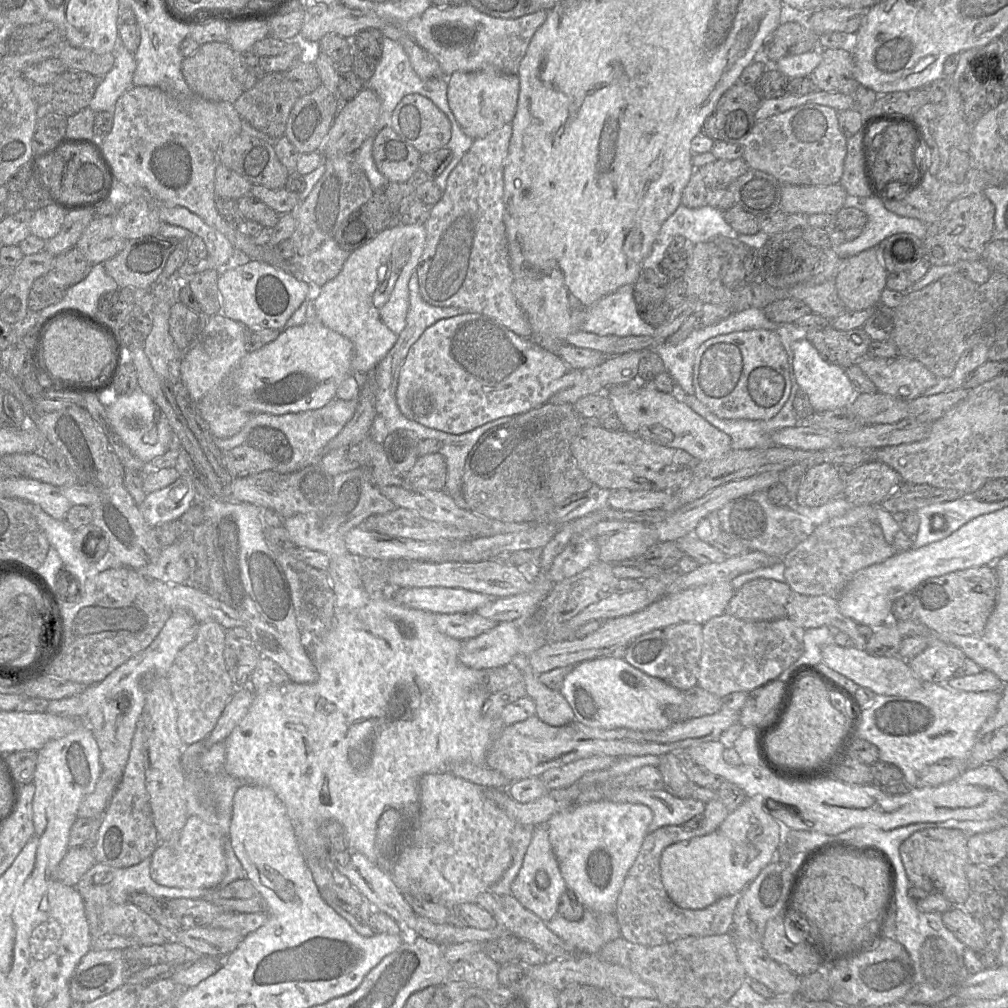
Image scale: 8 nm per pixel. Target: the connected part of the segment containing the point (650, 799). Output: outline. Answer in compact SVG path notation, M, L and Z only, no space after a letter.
M622 790L610 801L619 803L643 804L653 812L653 820L648 832L652 833L663 826L682 826L691 818L705 812L705 803L692 798L678 798L666 790Z

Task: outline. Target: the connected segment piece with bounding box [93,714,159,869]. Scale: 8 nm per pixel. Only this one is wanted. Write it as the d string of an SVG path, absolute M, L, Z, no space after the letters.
M141 714L136 724L123 777L102 815L101 825L97 831L93 853L100 864L119 869L129 868L150 857L159 845L145 784L143 741L144 722Z

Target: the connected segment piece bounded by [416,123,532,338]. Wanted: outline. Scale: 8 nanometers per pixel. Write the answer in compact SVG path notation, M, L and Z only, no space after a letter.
M511 123L475 139L447 179L440 201L432 206L424 226L425 248L417 265L420 293L425 302L437 307L457 307L502 323L516 335L531 338L530 323L512 291L513 273L508 255L504 224L504 169L512 136Z

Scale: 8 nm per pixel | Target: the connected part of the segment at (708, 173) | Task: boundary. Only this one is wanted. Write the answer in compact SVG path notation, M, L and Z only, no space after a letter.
M742 159L715 160L699 169L706 188L722 189L728 188L738 177L745 174L749 167Z

